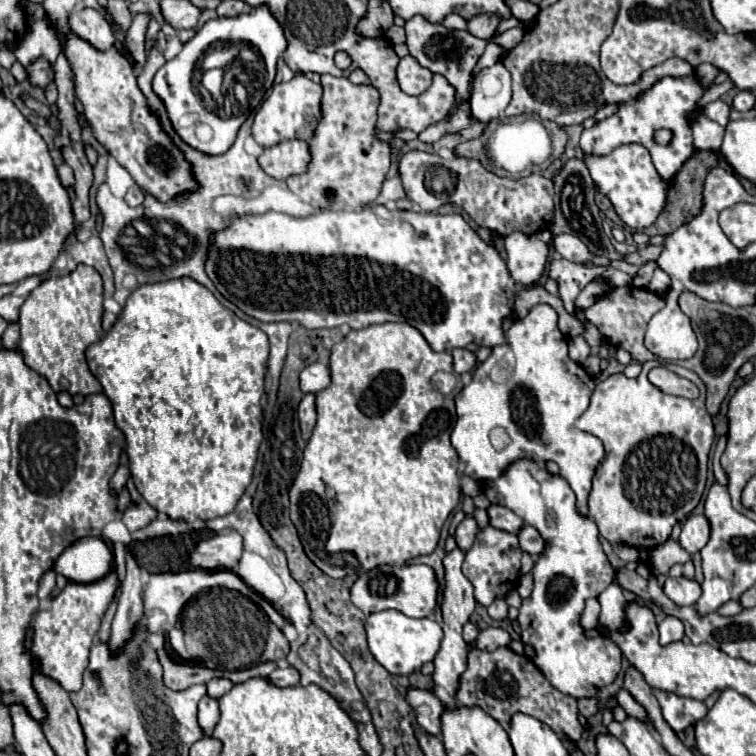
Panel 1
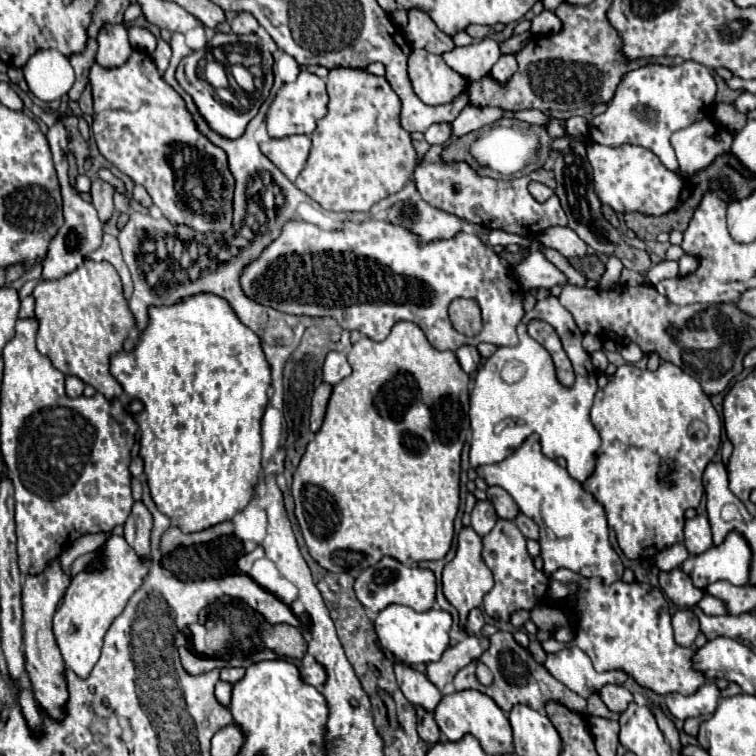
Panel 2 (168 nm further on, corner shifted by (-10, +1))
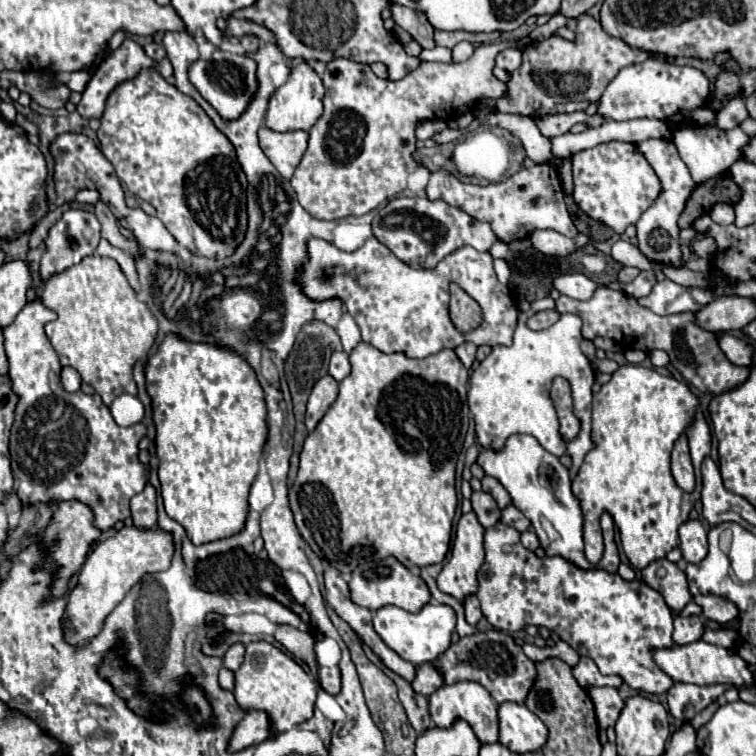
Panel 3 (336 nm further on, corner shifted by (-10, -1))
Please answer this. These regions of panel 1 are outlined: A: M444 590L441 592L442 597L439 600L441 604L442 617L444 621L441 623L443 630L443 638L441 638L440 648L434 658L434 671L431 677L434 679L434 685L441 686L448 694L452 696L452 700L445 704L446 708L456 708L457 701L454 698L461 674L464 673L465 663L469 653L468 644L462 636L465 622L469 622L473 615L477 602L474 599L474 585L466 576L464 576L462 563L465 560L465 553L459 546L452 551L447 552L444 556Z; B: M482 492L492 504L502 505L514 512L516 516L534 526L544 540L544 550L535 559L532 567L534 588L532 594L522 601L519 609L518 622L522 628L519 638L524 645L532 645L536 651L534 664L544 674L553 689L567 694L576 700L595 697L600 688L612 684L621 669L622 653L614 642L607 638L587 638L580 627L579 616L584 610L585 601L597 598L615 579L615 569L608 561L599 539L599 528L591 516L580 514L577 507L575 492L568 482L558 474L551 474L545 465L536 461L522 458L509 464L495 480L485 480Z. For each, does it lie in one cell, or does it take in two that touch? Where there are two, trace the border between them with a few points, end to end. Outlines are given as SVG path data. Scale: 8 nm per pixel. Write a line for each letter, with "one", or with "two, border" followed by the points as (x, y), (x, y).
A: one
B: one

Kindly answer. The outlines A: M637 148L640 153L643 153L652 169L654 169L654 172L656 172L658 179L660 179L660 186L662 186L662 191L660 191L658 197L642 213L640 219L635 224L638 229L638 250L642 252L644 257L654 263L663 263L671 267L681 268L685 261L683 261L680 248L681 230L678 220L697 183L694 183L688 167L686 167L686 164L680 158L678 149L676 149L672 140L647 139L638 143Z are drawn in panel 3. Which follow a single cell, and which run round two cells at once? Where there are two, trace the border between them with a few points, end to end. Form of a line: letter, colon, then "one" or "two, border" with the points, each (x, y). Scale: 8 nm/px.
A: one

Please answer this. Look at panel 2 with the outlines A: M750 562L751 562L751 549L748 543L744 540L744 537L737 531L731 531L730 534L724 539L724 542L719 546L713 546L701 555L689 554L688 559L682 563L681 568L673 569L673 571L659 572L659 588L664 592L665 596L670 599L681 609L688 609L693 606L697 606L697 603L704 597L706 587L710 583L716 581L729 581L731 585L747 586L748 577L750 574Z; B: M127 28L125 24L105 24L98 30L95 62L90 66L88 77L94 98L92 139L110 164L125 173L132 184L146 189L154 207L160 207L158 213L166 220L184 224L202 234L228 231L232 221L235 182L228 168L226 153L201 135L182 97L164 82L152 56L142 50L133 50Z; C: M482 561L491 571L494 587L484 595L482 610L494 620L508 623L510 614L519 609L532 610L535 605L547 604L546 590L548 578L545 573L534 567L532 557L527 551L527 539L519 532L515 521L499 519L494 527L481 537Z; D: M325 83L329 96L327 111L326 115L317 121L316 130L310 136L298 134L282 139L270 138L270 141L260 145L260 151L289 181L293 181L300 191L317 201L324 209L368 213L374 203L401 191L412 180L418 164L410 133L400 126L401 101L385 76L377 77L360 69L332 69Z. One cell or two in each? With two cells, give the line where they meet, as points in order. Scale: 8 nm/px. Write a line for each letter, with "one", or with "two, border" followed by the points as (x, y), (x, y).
A: two, border (681, 567), (690, 577), (691, 581), (704, 590)
B: two, border (133, 50), (129, 57), (118, 66), (106, 67), (95, 62)
C: one
D: two, border (310, 136), (307, 160), (294, 181)

